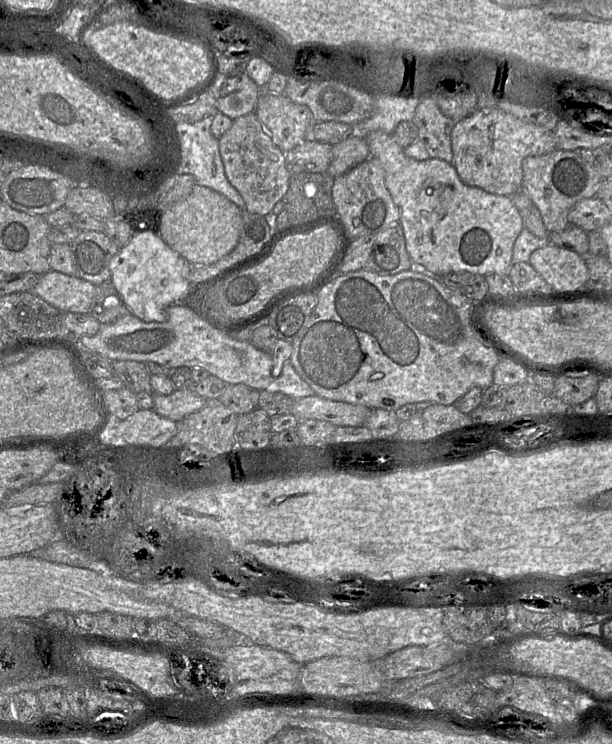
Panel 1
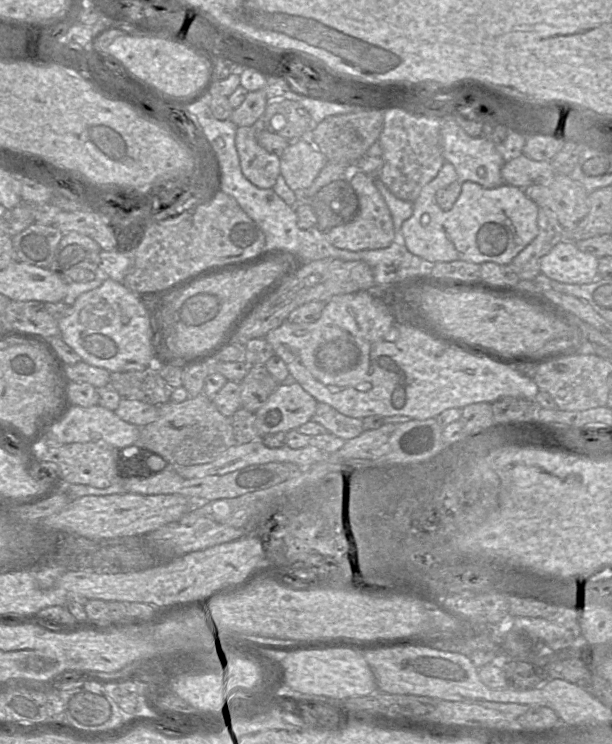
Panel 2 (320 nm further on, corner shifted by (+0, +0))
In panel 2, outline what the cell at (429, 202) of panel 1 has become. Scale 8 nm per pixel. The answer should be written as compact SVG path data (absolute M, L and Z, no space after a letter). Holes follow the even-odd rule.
M445 162L413 202L413 214L402 224L401 234L410 253L432 263L510 264L537 236L538 208L522 188L507 183L485 188L461 182L454 166Z

